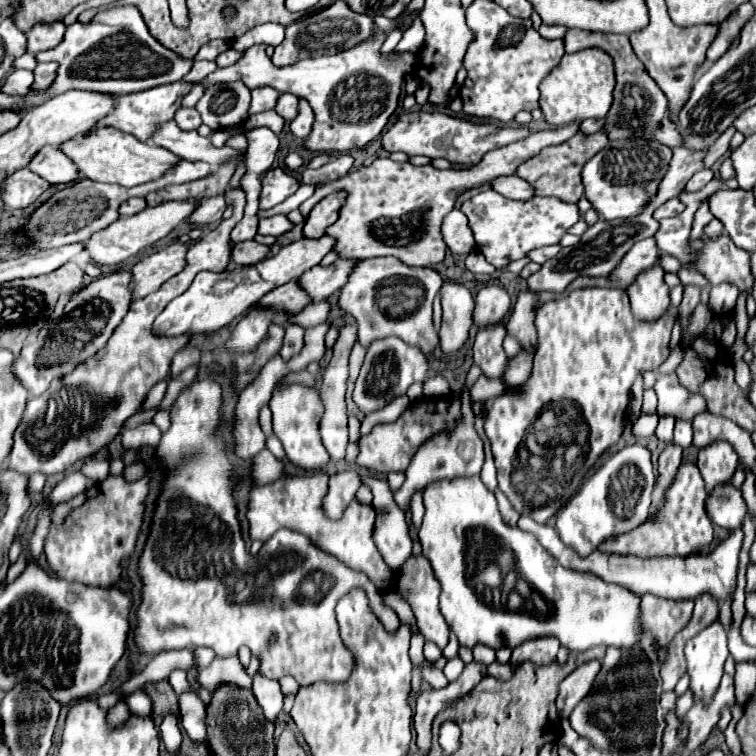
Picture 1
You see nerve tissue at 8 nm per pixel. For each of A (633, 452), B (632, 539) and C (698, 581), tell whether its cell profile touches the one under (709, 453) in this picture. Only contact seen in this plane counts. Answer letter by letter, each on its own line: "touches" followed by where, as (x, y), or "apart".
A: apart
B: touches (702, 478)
C: apart

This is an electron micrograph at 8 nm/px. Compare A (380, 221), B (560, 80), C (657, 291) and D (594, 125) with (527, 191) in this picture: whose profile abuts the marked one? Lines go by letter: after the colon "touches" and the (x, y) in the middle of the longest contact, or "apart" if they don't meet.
A: touches (503, 175)
B: apart
C: apart
D: apart

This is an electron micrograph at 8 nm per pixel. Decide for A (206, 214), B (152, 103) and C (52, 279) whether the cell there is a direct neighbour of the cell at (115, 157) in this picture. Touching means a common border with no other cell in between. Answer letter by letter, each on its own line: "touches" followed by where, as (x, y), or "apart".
A: apart
B: touches (124, 132)
C: apart

